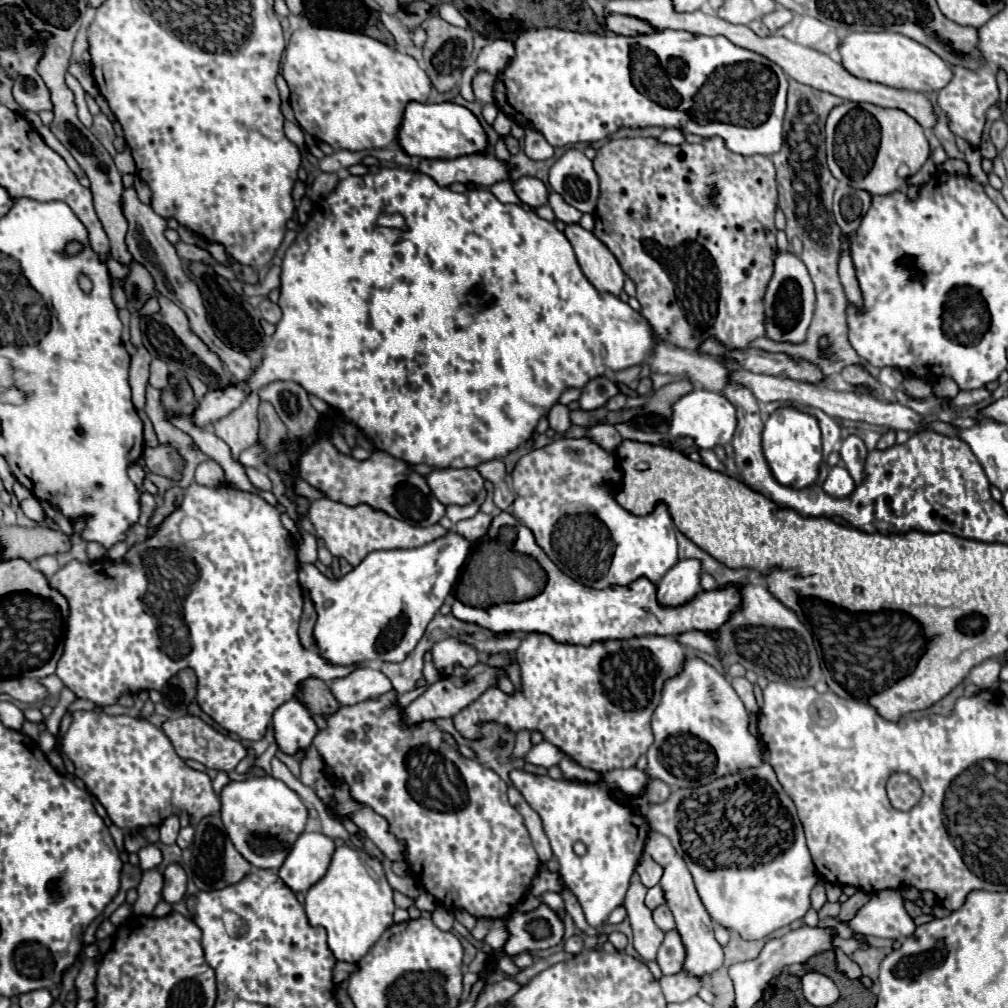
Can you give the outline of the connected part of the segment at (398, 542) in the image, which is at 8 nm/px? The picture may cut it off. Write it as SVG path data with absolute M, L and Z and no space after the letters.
M330 498L314 500L308 510L308 518L314 522L316 536L326 542L328 550L334 556L346 558L352 566L356 566L364 558L364 554L368 554L368 552L392 550L392 548L418 548L418 546L424 546L436 538L442 538L448 532L440 524L434 524L428 528L410 526L408 522L396 520L382 510L374 510L368 504L346 506L342 502L334 502Z

